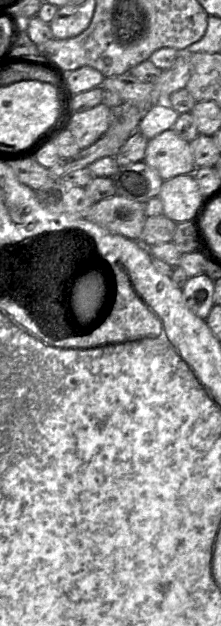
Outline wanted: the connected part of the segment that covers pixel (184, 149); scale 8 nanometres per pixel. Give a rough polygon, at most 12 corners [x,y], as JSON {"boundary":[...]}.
{"boundary":[[172,129],[148,141],[144,162],[164,181],[193,174],[189,143]]}

